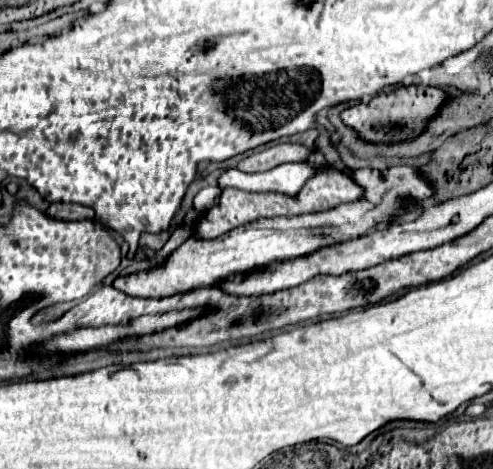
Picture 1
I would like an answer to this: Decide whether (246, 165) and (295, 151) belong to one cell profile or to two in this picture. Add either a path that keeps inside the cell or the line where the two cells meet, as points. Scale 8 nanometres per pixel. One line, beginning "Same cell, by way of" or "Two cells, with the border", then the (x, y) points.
Same cell, by way of (248, 164), (270, 153)

